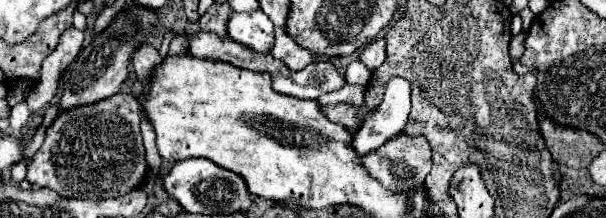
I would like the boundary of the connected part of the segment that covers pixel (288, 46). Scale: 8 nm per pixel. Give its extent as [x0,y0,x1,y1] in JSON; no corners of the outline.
[269,27,315,71]

